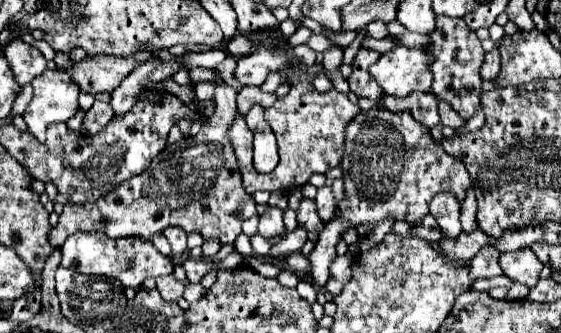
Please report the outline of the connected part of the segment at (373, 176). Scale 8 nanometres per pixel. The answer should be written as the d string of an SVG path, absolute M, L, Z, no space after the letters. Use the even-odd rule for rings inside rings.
M376 106L368 112L360 112L346 126L346 142L340 168L344 182L344 200L338 204L336 218L324 224L324 230L314 244L312 254L308 256L312 262L310 274L318 288L326 284L328 266L338 256L336 244L342 240L342 234L348 228L356 228L360 224L376 224L384 218L392 218L394 222L402 220L416 226L424 216L428 216L428 204L436 194L450 192L462 204L468 188L472 186L472 178L464 162L460 162L456 156L450 156L442 144L432 138L430 130L414 120L410 110L390 112ZM414 150L438 150L438 154L412 154Z

